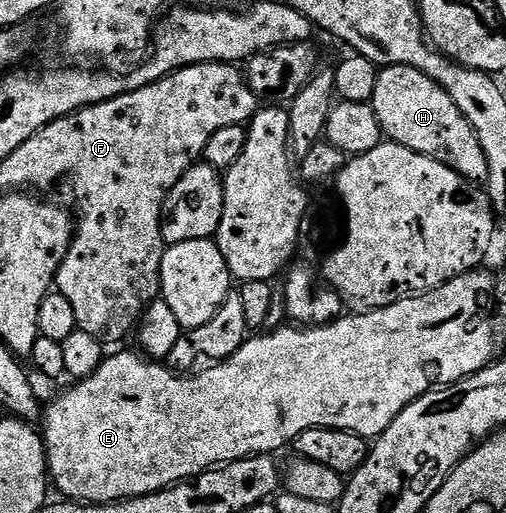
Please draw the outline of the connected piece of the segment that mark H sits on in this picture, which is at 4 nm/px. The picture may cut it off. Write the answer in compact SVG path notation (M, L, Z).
M385 66L380 69L377 88L371 97L370 106L377 112L377 120L383 125L384 135L390 141L401 144L418 154L429 156L441 164L445 164L451 170L456 170L463 178L467 178L476 184L486 183L489 172L489 160L485 158L485 148L481 146L481 140L477 138L477 132L469 124L449 96L445 88L441 88L425 72L421 72L412 66Z

